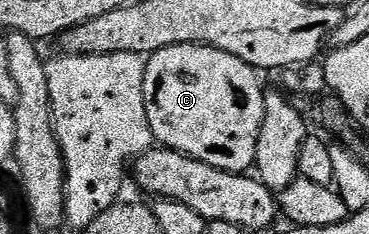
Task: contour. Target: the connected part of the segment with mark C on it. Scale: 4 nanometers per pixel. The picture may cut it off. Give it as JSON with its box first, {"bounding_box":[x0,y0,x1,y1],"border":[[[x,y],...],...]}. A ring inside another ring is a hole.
{"bounding_box":[145,44,266,173],"border":[[[176,44],[152,53],[145,66],[145,109],[154,141],[160,147],[207,162],[224,172],[248,173],[255,165],[255,146],[259,146],[259,126],[263,126],[263,102],[266,89],[261,88],[258,69],[218,48],[206,49],[191,44]],[[205,55],[213,59],[213,72],[205,64]]]}

